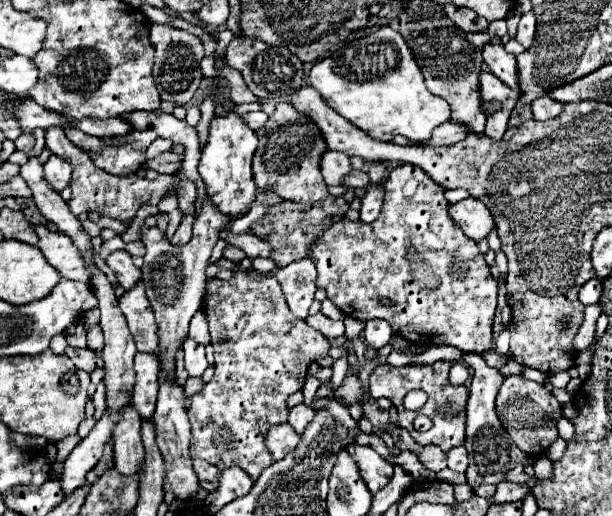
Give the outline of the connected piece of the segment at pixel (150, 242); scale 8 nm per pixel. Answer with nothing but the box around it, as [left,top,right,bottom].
[140,198,230,374]

